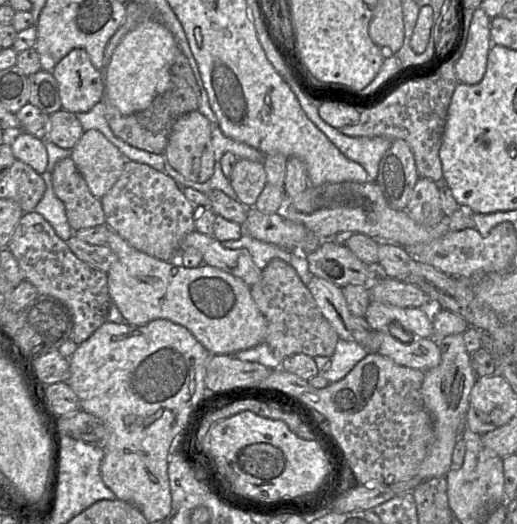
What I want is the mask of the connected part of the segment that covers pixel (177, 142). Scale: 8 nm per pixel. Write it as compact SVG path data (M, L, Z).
M195 110L181 116L172 127L163 155L172 168L190 181L204 183L214 173L213 126L212 122Z

